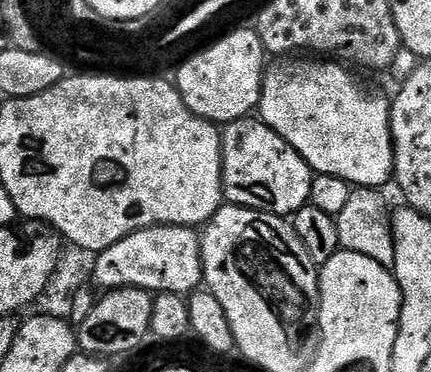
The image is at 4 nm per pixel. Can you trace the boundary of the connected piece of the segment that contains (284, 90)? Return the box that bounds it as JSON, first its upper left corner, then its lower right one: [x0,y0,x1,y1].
[258,57,395,189]

